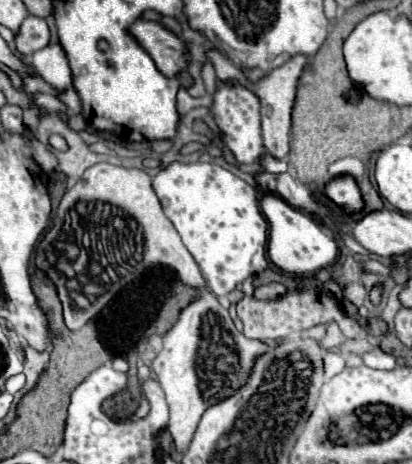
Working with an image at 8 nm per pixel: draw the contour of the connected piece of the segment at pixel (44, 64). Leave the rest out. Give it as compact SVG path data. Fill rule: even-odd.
M50 44L32 54L34 70L56 90L64 90L72 84L70 66L60 44Z

